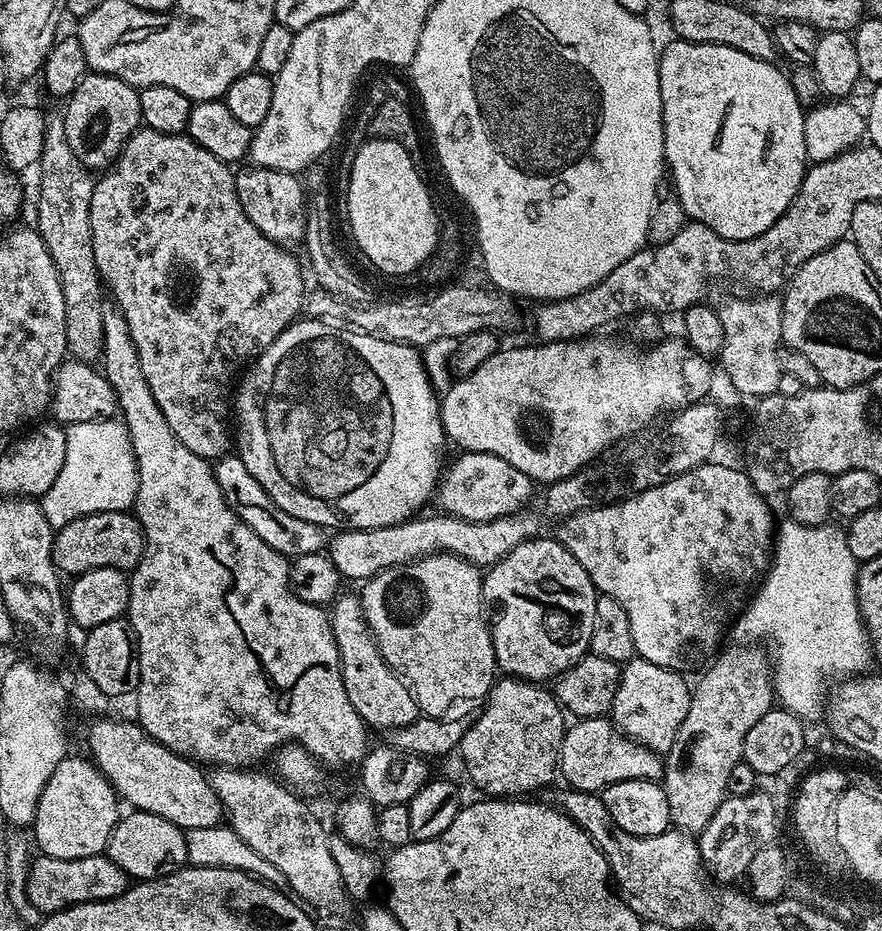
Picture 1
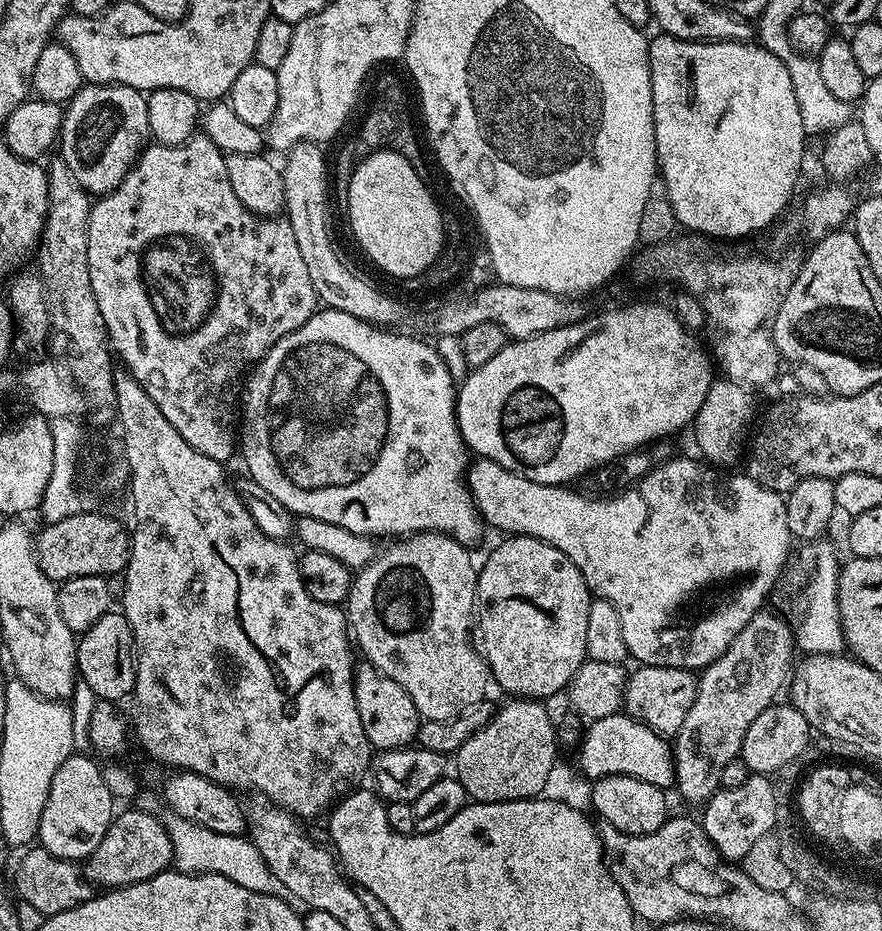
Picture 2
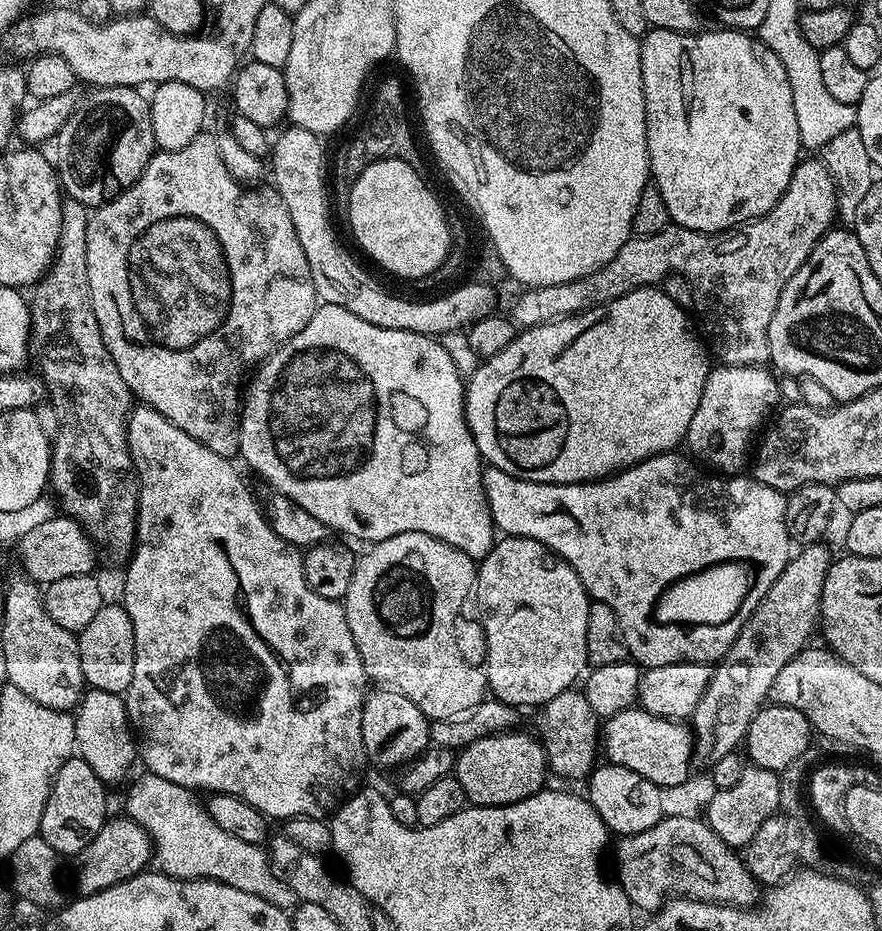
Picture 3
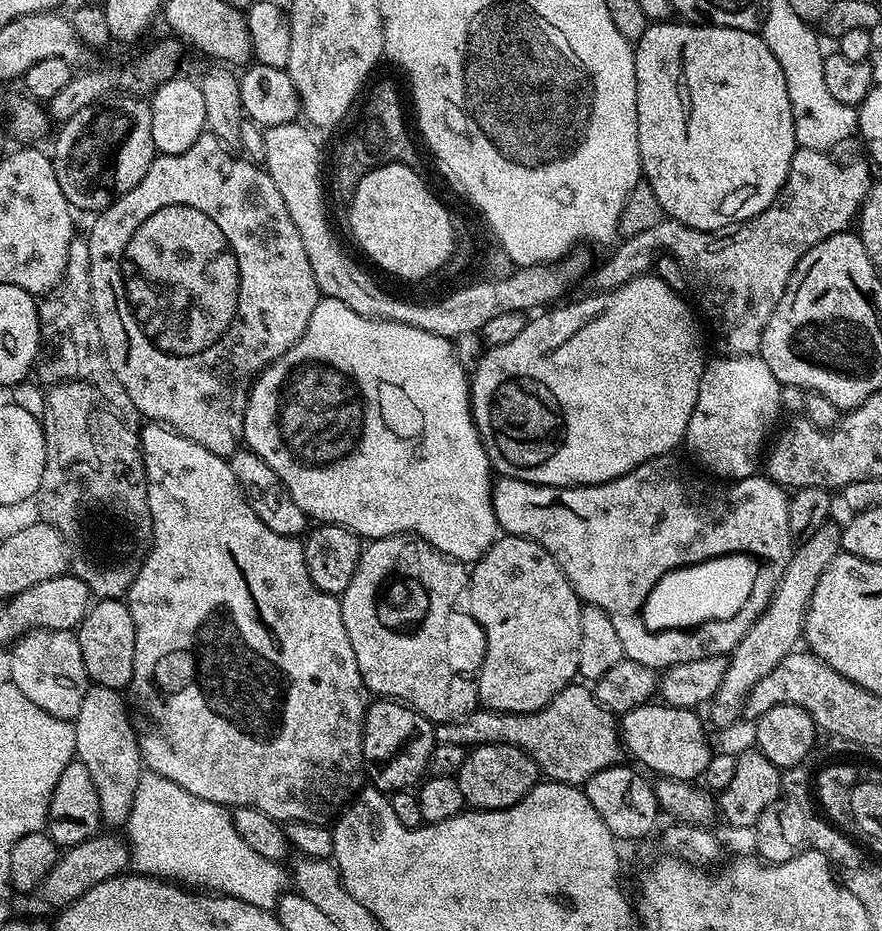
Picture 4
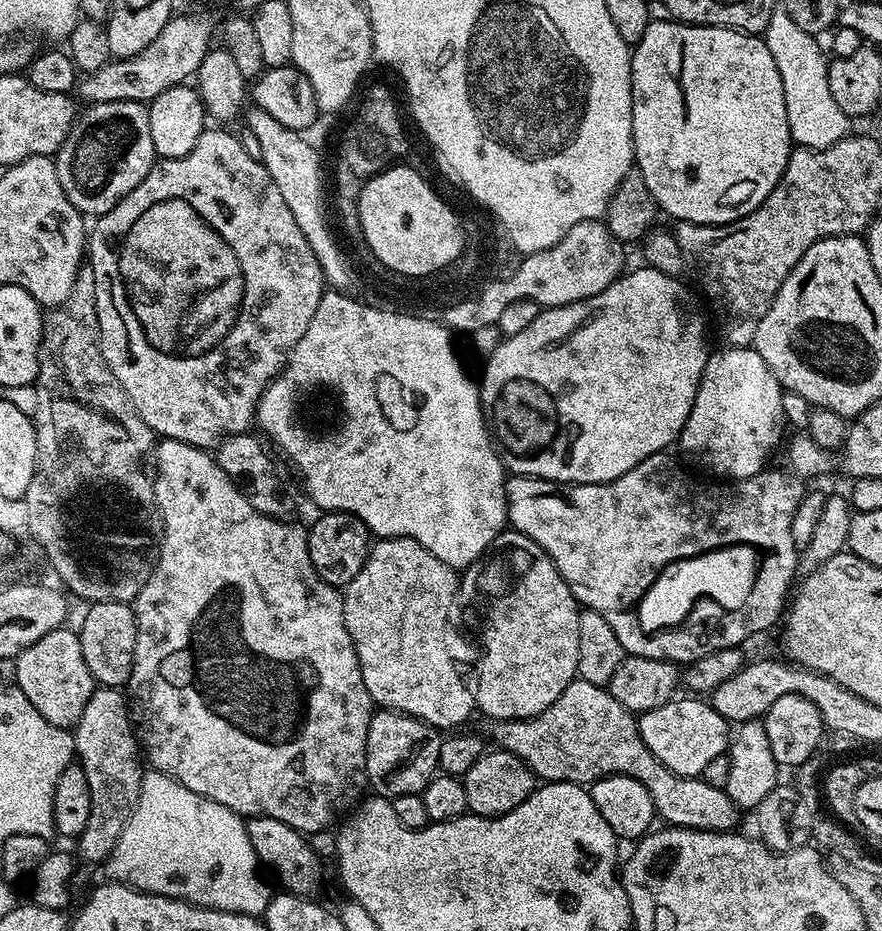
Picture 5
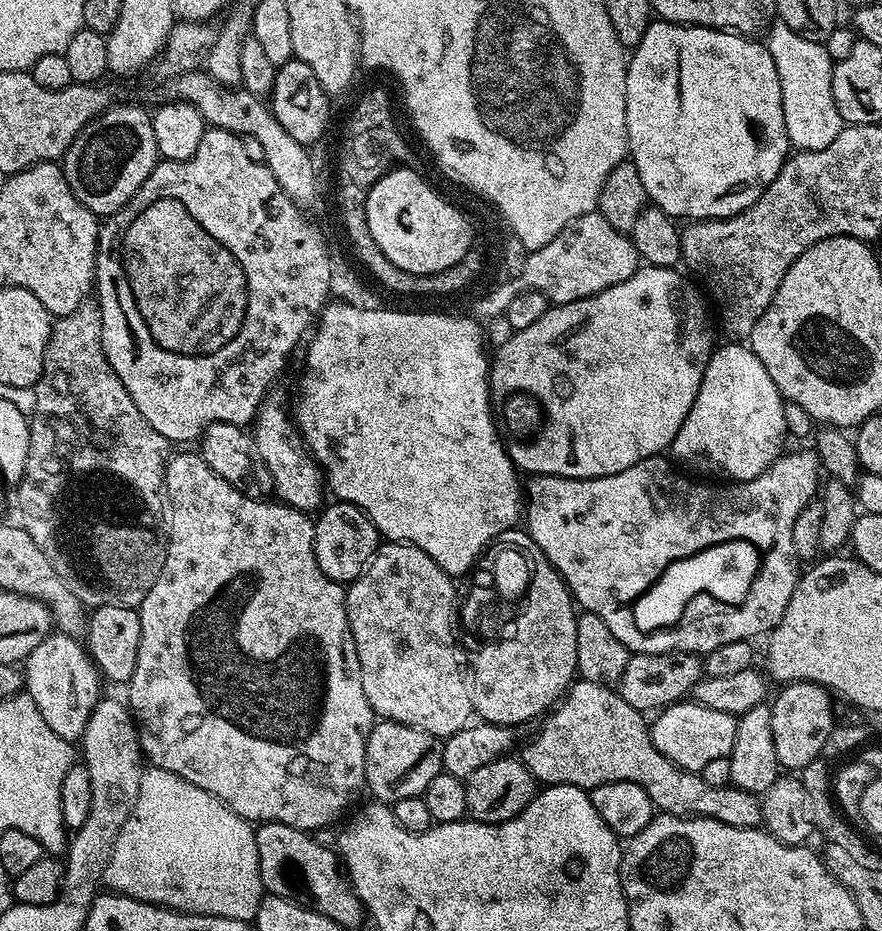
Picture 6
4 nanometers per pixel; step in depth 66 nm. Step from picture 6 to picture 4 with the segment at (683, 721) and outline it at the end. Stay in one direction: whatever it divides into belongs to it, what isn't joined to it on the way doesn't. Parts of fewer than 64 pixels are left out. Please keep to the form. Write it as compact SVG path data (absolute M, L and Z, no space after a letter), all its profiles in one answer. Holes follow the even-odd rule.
M663 702L638 705L634 710L623 713L619 717L618 727L627 755L629 752L641 769L649 773L657 772L655 775L660 778L692 782L703 777L714 755L714 748L708 745L708 732L696 715L693 709L670 708Z

